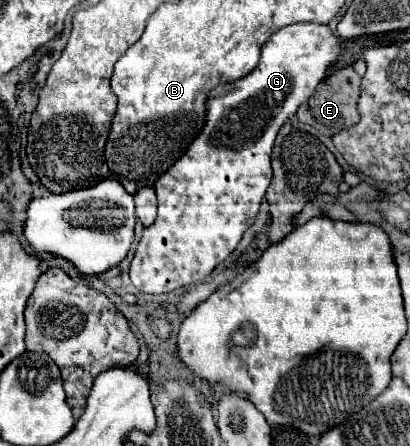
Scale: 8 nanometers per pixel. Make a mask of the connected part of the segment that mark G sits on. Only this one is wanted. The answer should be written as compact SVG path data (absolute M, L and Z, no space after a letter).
M293 23L293 25L287 25L287 27L281 27L279 31L273 33L273 37L263 45L263 51L261 51L261 59L259 59L259 65L255 67L255 71L251 71L249 75L237 79L237 81L231 81L231 83L221 83L219 87L213 87L211 93L207 95L207 101L205 101L205 125L201 129L201 133L189 143L189 147L185 149L185 153L167 169L167 173L163 173L157 183L155 183L155 193L157 193L157 201L159 201L159 207L157 207L157 219L153 225L145 227L143 229L143 235L141 235L141 241L137 245L137 251L133 255L133 261L131 261L131 267L129 267L129 277L131 277L131 283L143 291L143 293L153 293L153 295L159 295L159 293L171 293L179 287L187 287L195 281L201 281L205 279L221 261L225 261L233 251L235 247L239 245L243 233L251 227L251 223L257 219L257 213L259 213L259 205L267 193L267 187L271 183L271 149L273 149L273 143L275 143L275 135L279 131L279 127L295 115L295 111L299 109L299 105L303 105L315 91L315 87L319 85L319 81L325 77L325 71L329 67L329 63L333 63L339 55L339 41L337 37L333 35L333 31L327 27L327 25L321 25L321 23Z

